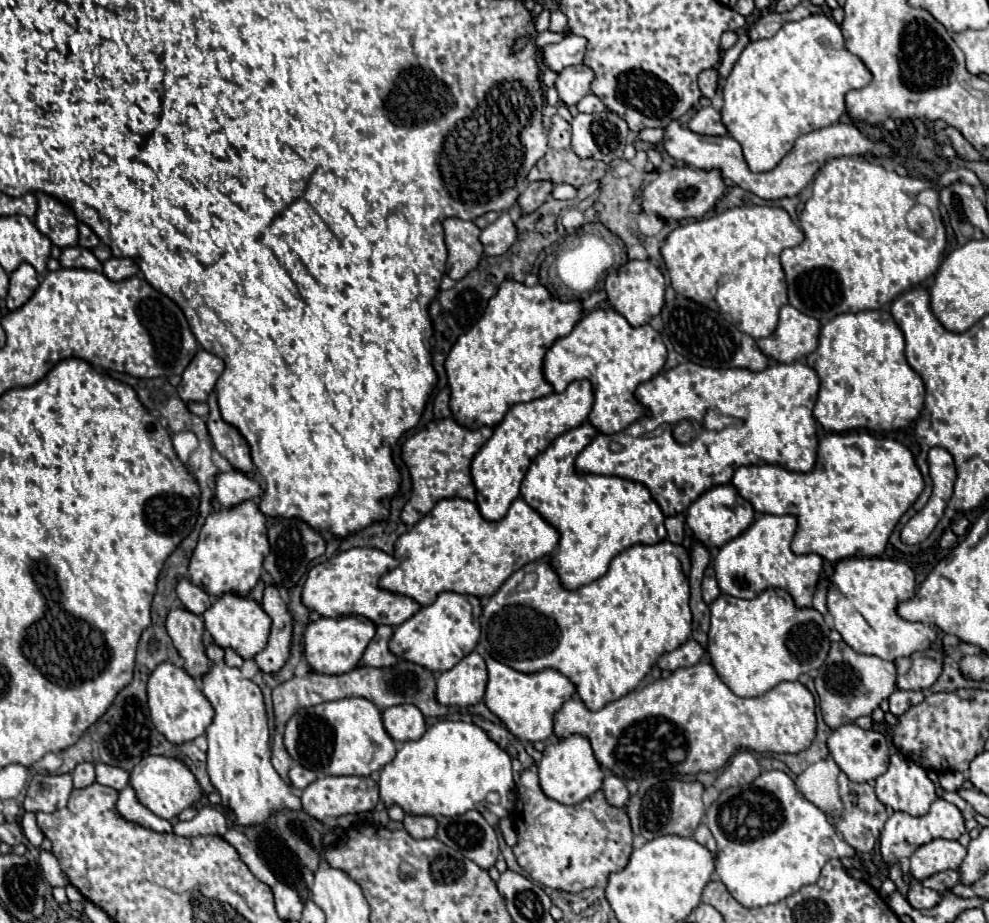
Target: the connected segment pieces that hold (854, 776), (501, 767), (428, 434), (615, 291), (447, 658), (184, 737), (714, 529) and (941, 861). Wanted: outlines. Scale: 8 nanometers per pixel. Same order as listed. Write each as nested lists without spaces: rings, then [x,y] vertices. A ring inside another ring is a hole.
[[[855,723],[841,725],[839,729],[835,729],[827,739],[827,749],[829,749],[831,757],[835,759],[835,763],[839,765],[839,769],[855,783],[867,783],[871,779],[877,779],[879,775],[883,775],[887,771],[887,765],[889,765],[887,737],[877,731],[865,731]]]
[[[437,721],[421,739],[401,743],[395,759],[381,769],[379,789],[385,805],[397,803],[405,813],[431,817],[453,817],[471,809],[493,811],[497,817],[507,817],[517,797],[507,751],[497,747],[485,729],[463,721]],[[489,793],[497,793],[501,801],[489,805],[485,801]]]
[[[453,417],[431,421],[419,433],[409,437],[403,445],[403,459],[411,471],[413,493],[401,511],[401,519],[407,527],[413,527],[421,517],[425,517],[437,501],[447,497],[463,497],[475,501],[475,485],[471,479],[471,461],[481,445],[493,435],[491,427],[467,429],[459,425]]]
[[[635,259],[635,261],[627,261],[625,265],[621,265],[619,269],[607,275],[605,291],[613,309],[619,311],[629,321],[629,325],[639,327],[639,325],[649,323],[655,315],[659,315],[665,303],[665,277],[651,261]]]
[[[453,591],[439,593],[435,603],[421,607],[411,619],[395,629],[389,649],[411,663],[423,665],[435,673],[443,673],[475,649],[481,635],[479,615],[481,601],[475,595],[461,595]]]
[[[173,663],[157,665],[157,669],[151,673],[147,681],[147,695],[149,695],[149,711],[153,725],[175,745],[203,735],[207,725],[213,721],[215,711],[201,693],[197,681],[185,669]]]
[[[731,483],[711,487],[697,501],[693,501],[691,507],[687,509],[687,525],[689,525],[689,529],[707,547],[721,547],[727,541],[735,539],[737,535],[741,535],[753,523],[753,519],[755,519],[755,509],[751,507],[749,501],[745,501],[739,495],[739,491]]]
[[[933,839],[927,845],[921,845],[913,855],[909,863],[909,871],[917,881],[927,879],[929,875],[935,875],[939,871],[957,869],[961,861],[965,859],[967,849],[959,841],[947,841],[947,839]]]

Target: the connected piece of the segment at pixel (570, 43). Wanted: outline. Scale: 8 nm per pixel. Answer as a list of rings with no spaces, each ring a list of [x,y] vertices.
[[[569,35],[569,37],[565,37],[561,43],[545,45],[545,47],[541,49],[541,59],[543,59],[543,63],[545,63],[551,71],[561,73],[565,67],[579,65],[579,63],[583,61],[585,45],[587,45],[587,41],[585,41],[583,37]]]

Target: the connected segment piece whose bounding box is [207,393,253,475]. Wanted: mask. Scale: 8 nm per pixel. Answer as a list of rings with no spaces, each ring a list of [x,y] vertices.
[[[215,393],[209,395],[207,405],[209,405],[207,429],[209,429],[209,435],[211,435],[213,447],[215,447],[223,457],[227,457],[227,461],[229,461],[235,469],[245,471],[247,475],[251,475],[251,473],[253,473],[253,463],[251,463],[251,455],[249,455],[249,445],[247,445],[247,441],[239,435],[239,431],[237,431],[235,427],[227,425],[227,423],[221,419]]]

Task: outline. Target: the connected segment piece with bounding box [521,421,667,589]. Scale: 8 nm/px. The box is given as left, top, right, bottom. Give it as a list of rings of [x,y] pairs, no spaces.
[[[585,421],[581,427],[557,437],[541,455],[537,455],[537,459],[533,459],[521,483],[521,497],[561,535],[559,549],[551,561],[565,589],[577,589],[599,579],[609,569],[609,563],[631,545],[653,545],[667,537],[663,525],[665,515],[643,483],[623,477],[577,473],[577,455],[597,435],[599,431]]]

